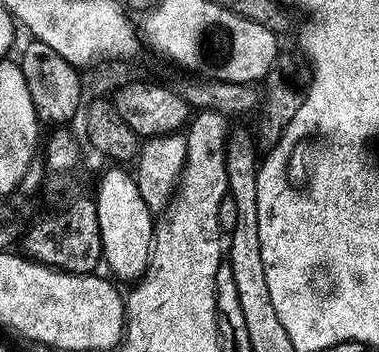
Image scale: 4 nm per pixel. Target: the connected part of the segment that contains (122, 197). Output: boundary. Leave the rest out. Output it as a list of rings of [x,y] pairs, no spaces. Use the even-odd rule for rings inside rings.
[[[111,165],[108,168],[108,171],[99,179],[99,188],[95,193],[93,192],[103,242],[102,262],[112,271],[110,274],[116,280],[131,279],[130,281],[135,281],[147,269],[157,223],[152,211],[142,200],[136,176],[119,165]]]

